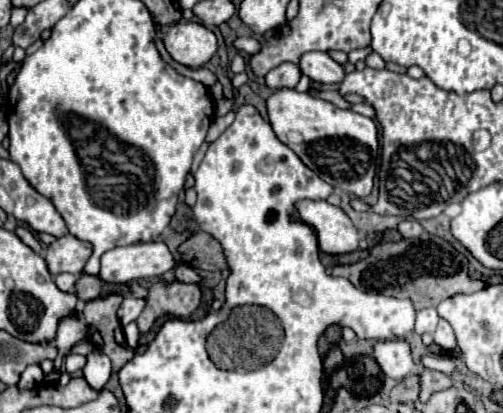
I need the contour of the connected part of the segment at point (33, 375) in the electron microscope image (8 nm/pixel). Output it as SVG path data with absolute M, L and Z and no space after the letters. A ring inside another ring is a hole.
M28 366L26 368L26 372L22 374L22 378L20 378L20 384L18 384L18 388L20 390L30 390L30 386L32 384L40 384L42 382L42 372L40 372L40 368L34 368L34 366ZM24 384L24 386L22 386Z

